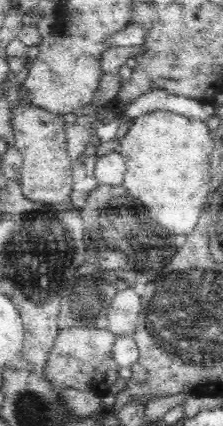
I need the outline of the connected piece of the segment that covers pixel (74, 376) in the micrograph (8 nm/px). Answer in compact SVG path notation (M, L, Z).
M69 327L60 329L49 351L44 377L52 384L56 392L74 388L83 392L93 392L102 397L109 394L109 388L119 378L119 364L113 358L112 348L116 339L108 328Z

